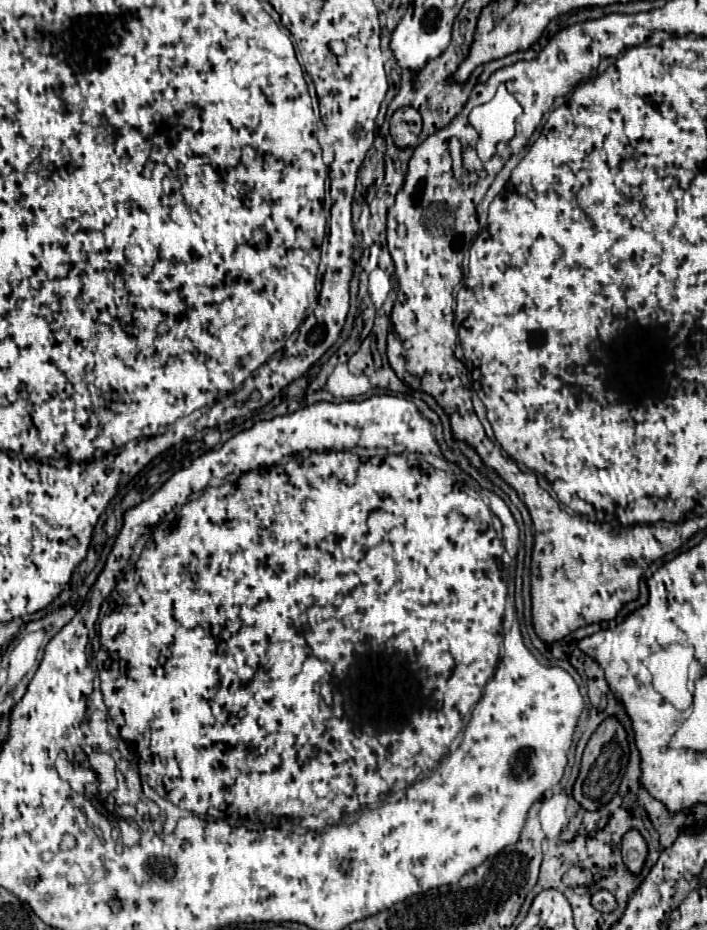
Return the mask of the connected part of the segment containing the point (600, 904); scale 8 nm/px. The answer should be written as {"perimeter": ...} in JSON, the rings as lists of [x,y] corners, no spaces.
{"perimeter":[[[605,889],[595,891],[595,893],[591,895],[591,903],[593,903],[597,909],[601,909],[603,913],[609,913],[609,911],[615,909],[615,897],[613,897],[609,891],[605,891]]]}

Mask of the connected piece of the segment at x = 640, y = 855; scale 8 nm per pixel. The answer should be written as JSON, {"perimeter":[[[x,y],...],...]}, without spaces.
{"perimeter":[[[627,831],[625,839],[621,841],[623,863],[629,867],[631,873],[639,873],[645,857],[647,857],[647,843],[639,831]]]}

